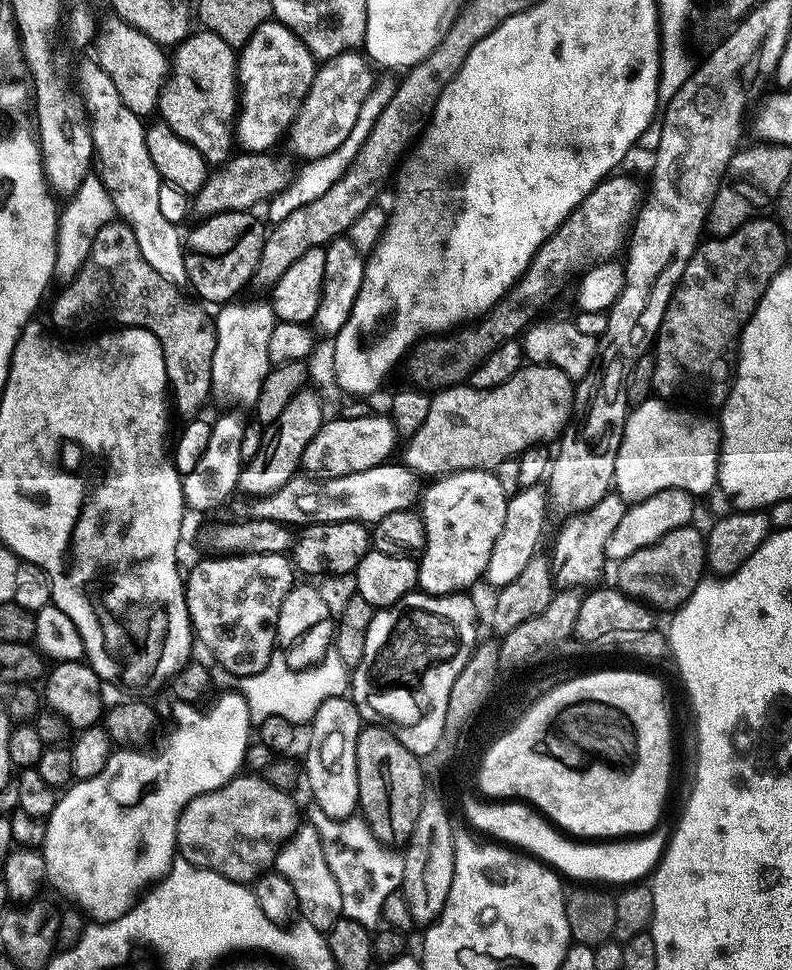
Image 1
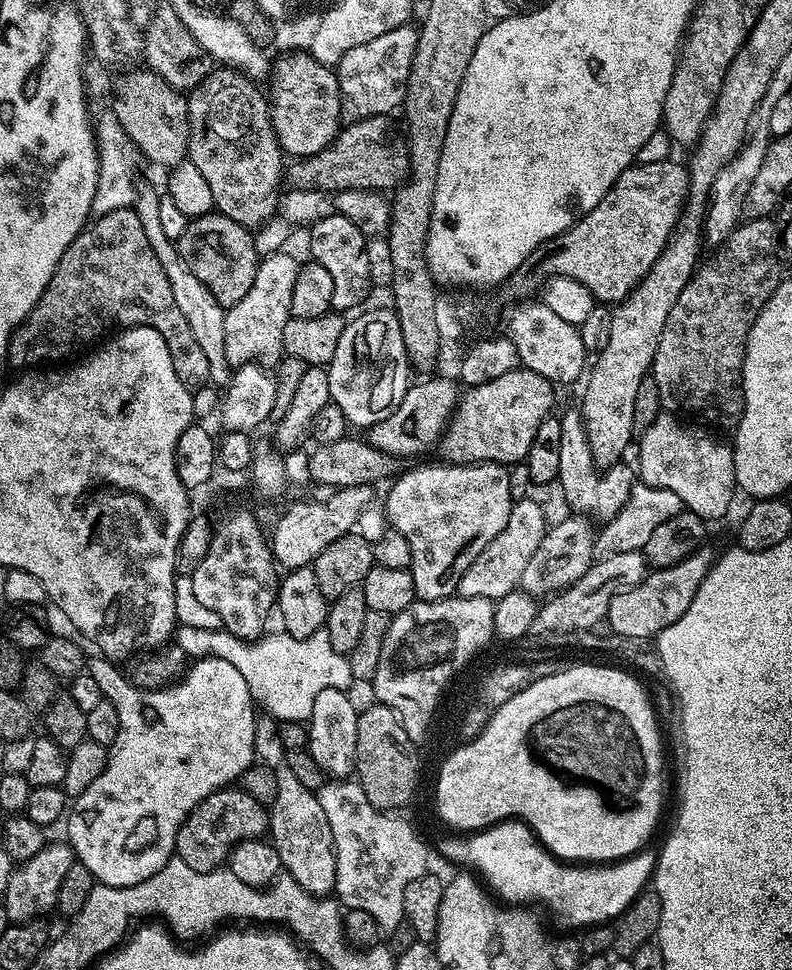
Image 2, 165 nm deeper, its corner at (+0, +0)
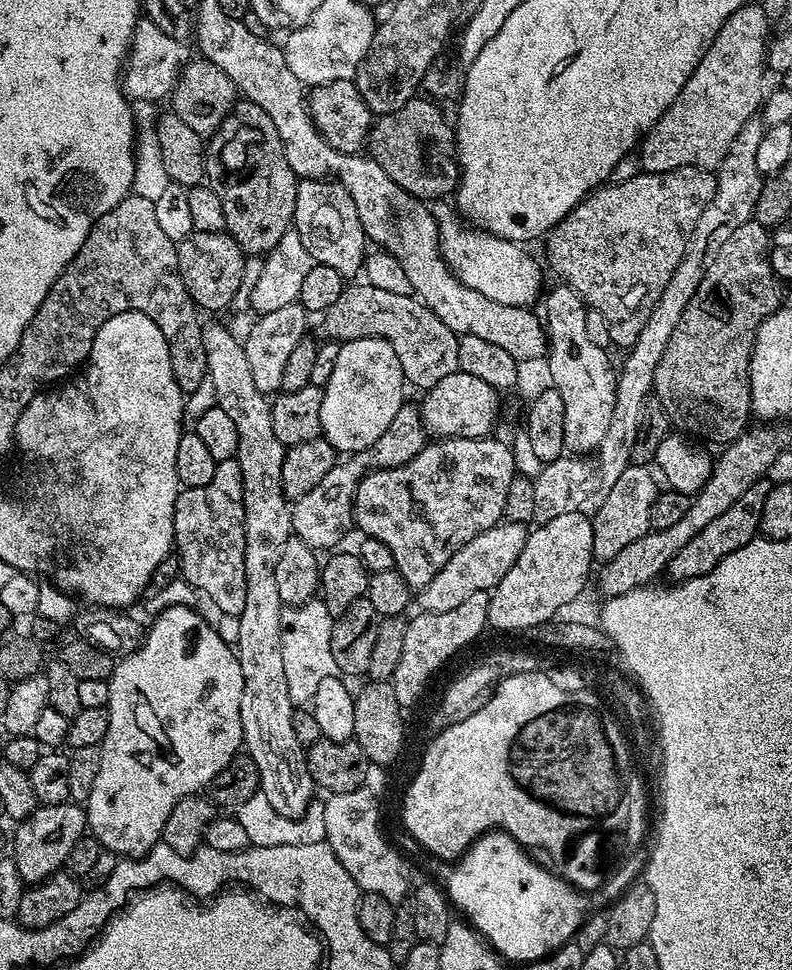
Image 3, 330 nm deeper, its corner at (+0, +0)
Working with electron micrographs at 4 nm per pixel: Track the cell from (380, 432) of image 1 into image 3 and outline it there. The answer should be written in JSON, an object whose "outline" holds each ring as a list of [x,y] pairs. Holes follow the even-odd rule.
{"outline":[[[455,372],[442,378],[432,388],[427,389],[424,401],[419,401],[421,422],[427,435],[432,438],[470,438],[482,440],[493,435],[492,427],[500,416],[501,393],[490,382],[474,378],[474,374]]]}

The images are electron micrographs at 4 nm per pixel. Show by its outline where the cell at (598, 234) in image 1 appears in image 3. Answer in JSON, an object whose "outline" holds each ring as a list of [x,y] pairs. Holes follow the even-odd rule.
{"outline":[[[686,166],[673,172],[641,171],[634,178],[626,178],[626,182],[605,183],[547,233],[549,266],[584,299],[589,309],[605,315],[611,324],[610,338],[616,348],[630,349],[642,333],[667,282],[687,252],[698,218],[715,196],[716,175],[707,168]]]}

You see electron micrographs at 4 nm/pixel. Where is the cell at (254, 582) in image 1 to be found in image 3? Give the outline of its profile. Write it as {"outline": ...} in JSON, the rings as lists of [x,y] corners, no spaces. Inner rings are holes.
{"outline":[[[221,460],[216,465],[214,474],[210,477],[210,482],[206,486],[194,486],[184,488],[178,494],[176,505],[174,506],[174,552],[180,562],[180,576],[189,585],[192,584],[205,596],[212,600],[212,604],[220,612],[225,612],[231,618],[239,618],[242,614],[242,606],[246,606],[246,526],[244,525],[244,491],[242,490],[242,470],[240,463],[236,460]]]}

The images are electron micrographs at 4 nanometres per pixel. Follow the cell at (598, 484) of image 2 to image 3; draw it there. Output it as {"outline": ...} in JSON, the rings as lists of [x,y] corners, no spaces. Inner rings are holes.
{"outline":[[[557,283],[557,288],[545,295],[542,320],[548,334],[548,372],[552,375],[551,387],[562,394],[566,402],[566,442],[565,449],[572,454],[595,453],[609,429],[613,417],[617,369],[607,351],[594,346],[586,336],[586,316],[588,308],[570,285]]]}

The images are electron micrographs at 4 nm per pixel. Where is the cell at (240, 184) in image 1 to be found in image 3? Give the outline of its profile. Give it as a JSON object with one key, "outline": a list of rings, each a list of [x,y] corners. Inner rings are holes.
{"outline":[[[417,94],[398,110],[377,115],[368,131],[366,145],[367,155],[378,162],[402,190],[425,202],[433,202],[439,196],[451,197],[460,183],[456,133],[449,117],[447,120],[436,104],[439,103]]]}

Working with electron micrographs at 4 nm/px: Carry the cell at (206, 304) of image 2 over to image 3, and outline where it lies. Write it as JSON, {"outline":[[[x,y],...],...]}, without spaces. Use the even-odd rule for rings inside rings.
{"outline":[[[204,324],[202,330],[202,346],[206,346],[206,362],[208,363],[208,379],[207,383],[214,390],[216,395],[216,407],[226,410],[226,415],[234,422],[234,427],[238,430],[238,450],[236,451],[235,460],[240,463],[242,470],[242,490],[244,491],[244,525],[246,526],[246,606],[242,606],[242,614],[235,621],[236,624],[236,644],[234,640],[234,651],[238,662],[242,666],[242,702],[240,703],[240,717],[242,718],[242,730],[244,731],[243,751],[257,764],[258,774],[260,775],[260,789],[264,797],[270,802],[270,806],[274,806],[274,810],[278,810],[278,814],[282,814],[286,818],[298,819],[304,811],[314,803],[314,785],[312,775],[308,772],[308,762],[306,759],[305,745],[298,742],[298,737],[294,735],[294,718],[292,713],[294,705],[290,698],[290,690],[286,686],[286,669],[282,666],[282,605],[278,598],[278,585],[274,578],[274,570],[278,566],[278,557],[282,554],[282,546],[286,546],[286,542],[293,536],[292,530],[292,509],[290,501],[283,492],[282,484],[282,464],[286,451],[286,447],[278,440],[274,434],[274,423],[271,421],[272,405],[269,397],[262,390],[258,390],[258,386],[254,386],[254,377],[250,366],[246,362],[246,350],[243,343],[227,328],[224,324]]]}

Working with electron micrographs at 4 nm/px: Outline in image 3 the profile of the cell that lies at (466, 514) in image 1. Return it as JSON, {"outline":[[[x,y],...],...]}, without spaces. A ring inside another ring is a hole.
{"outline":[[[440,438],[428,442],[416,457],[402,466],[393,469],[377,469],[368,472],[357,487],[356,500],[353,502],[355,527],[370,538],[378,538],[378,542],[386,542],[390,546],[390,554],[394,554],[396,571],[406,578],[406,582],[414,590],[425,588],[482,530],[490,530],[490,526],[501,523],[505,519],[503,506],[506,494],[509,493],[510,482],[518,474],[516,456],[497,438],[471,440],[470,438]]]}

